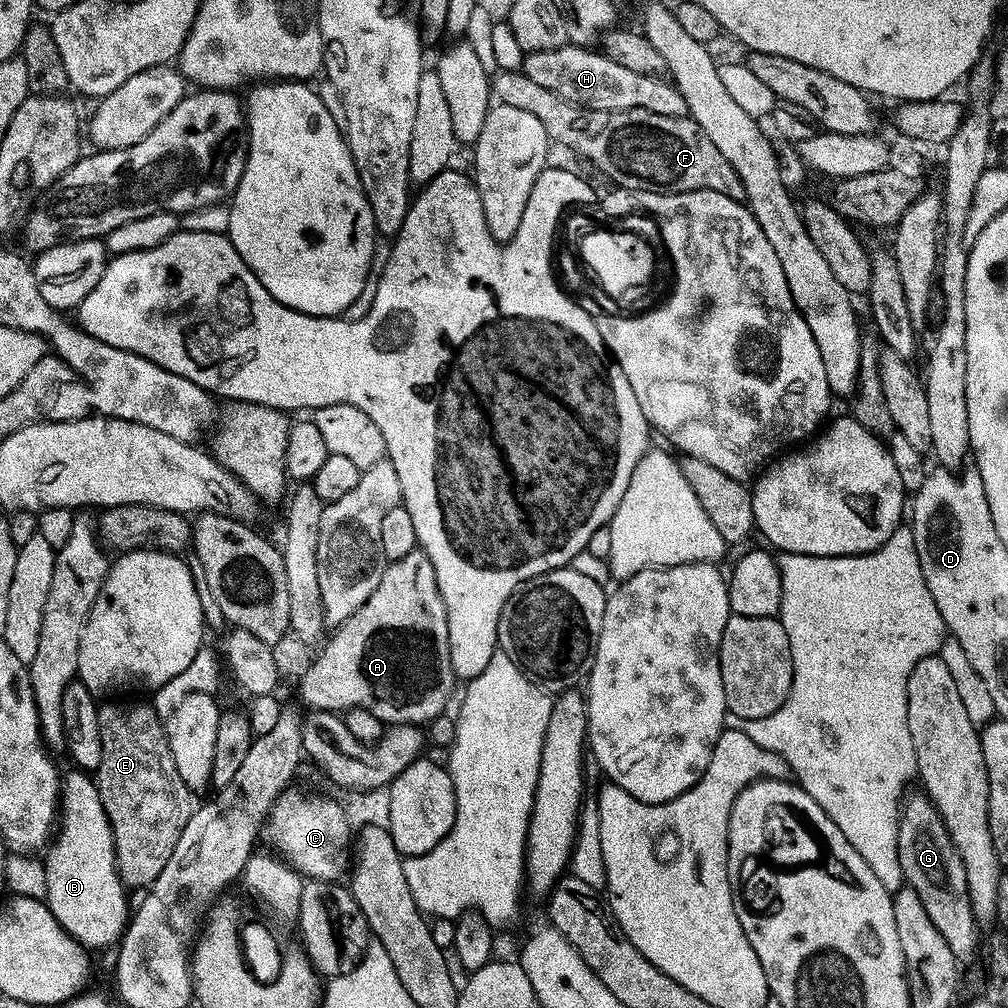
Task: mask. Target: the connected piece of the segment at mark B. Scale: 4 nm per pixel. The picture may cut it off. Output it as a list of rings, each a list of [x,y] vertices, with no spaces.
[[[87,771],[64,772],[60,781],[60,807],[58,809],[58,831],[43,857],[46,872],[46,903],[54,918],[77,941],[88,950],[115,945],[124,935],[130,919],[130,904],[126,885],[120,880],[116,868],[116,847],[102,798],[96,789],[95,779]]]

